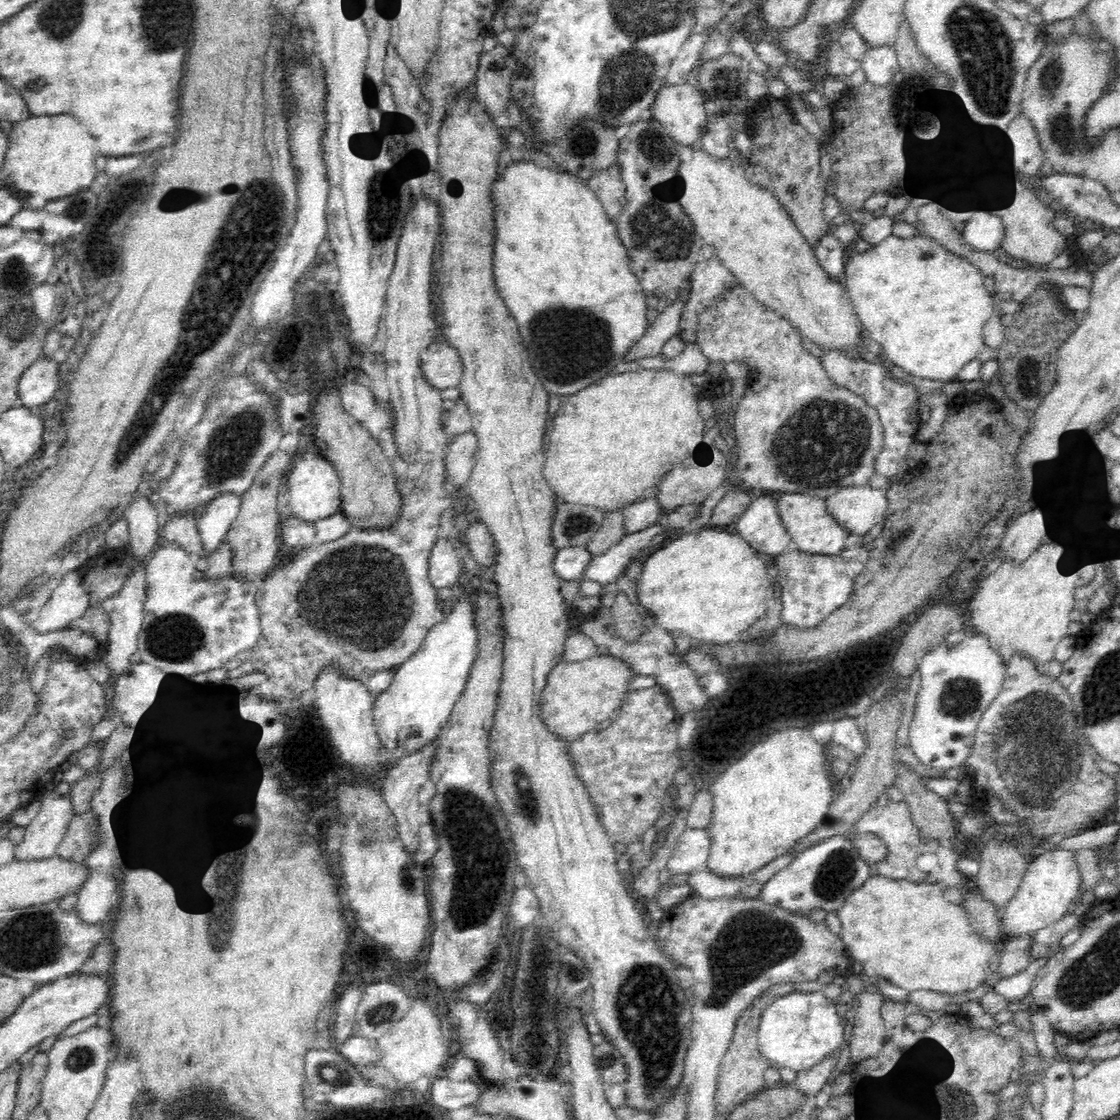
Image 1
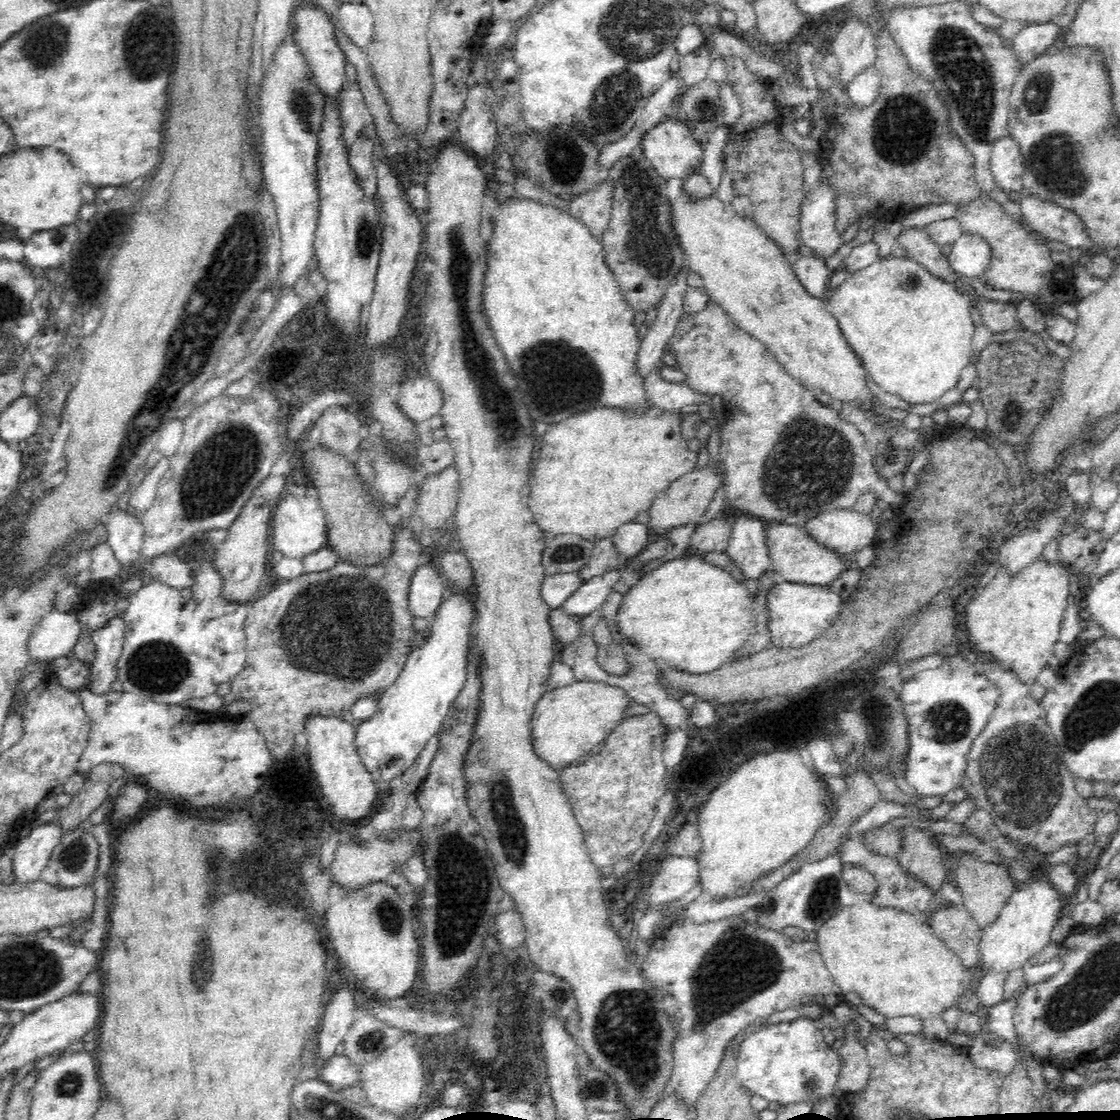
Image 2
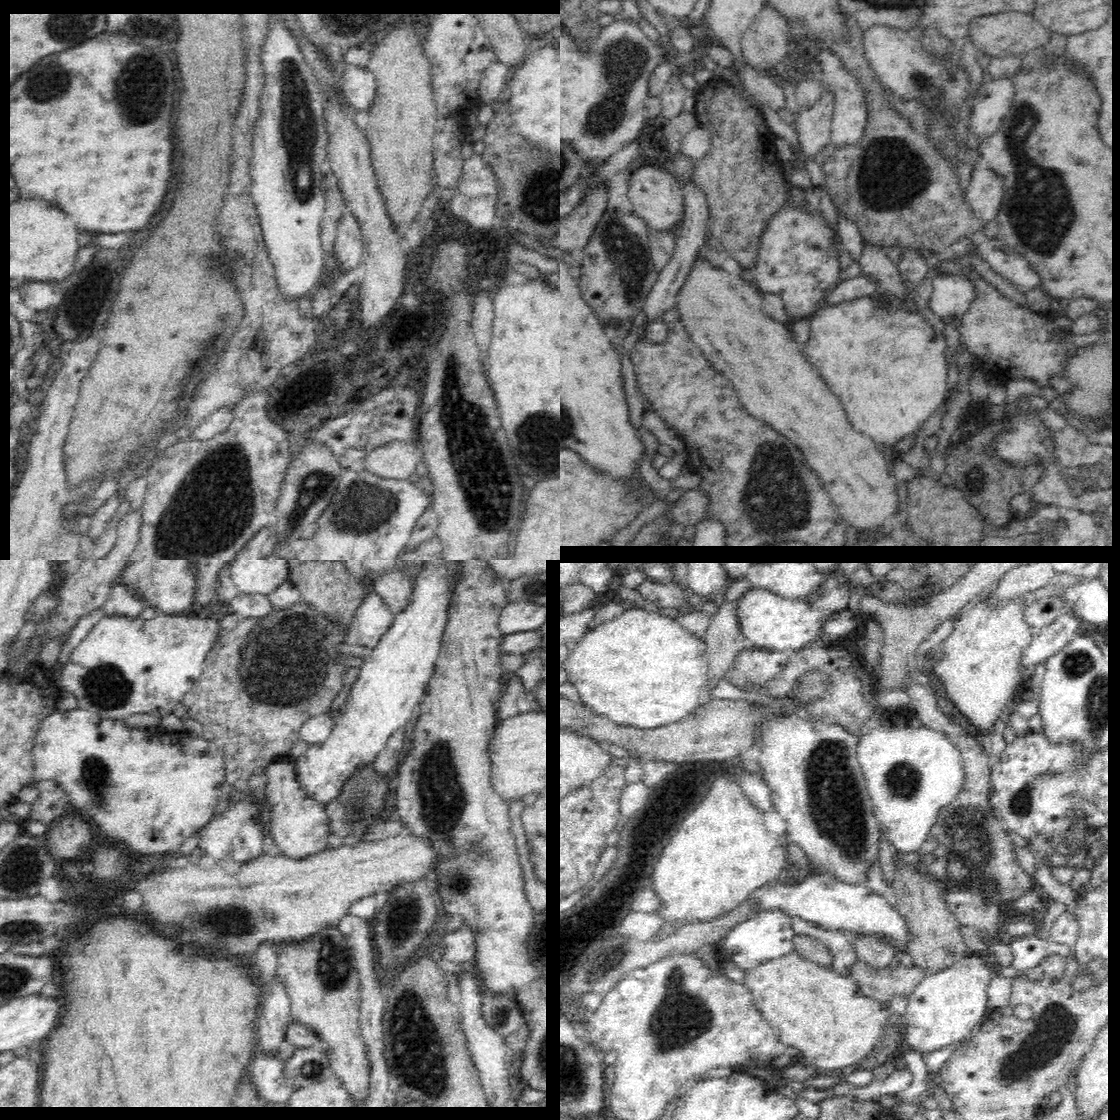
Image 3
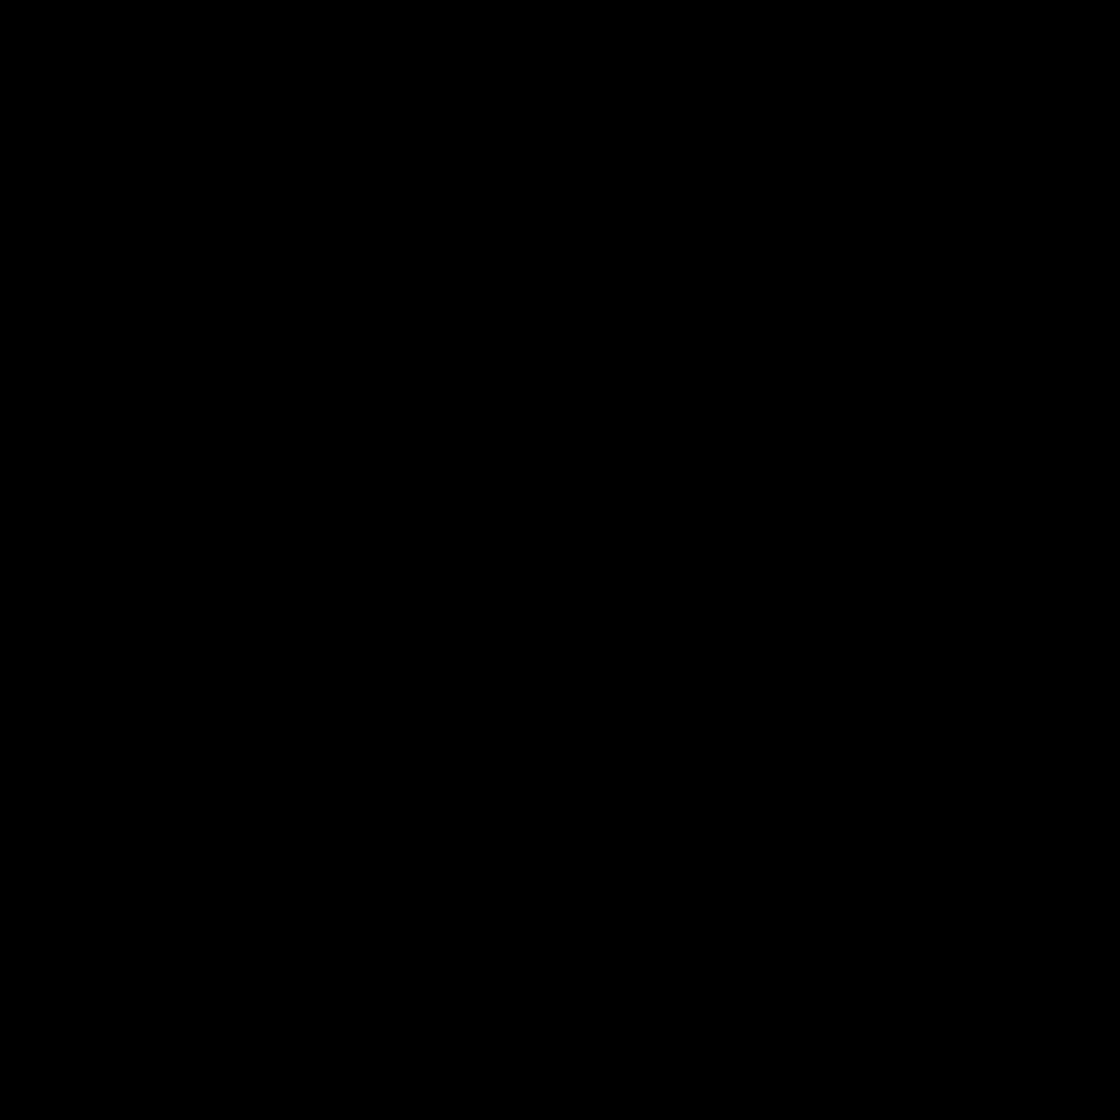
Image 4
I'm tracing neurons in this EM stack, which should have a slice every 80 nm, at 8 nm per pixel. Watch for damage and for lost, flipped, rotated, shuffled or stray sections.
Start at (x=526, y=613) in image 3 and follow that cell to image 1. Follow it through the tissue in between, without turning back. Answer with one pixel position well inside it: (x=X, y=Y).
(x=570, y=564)

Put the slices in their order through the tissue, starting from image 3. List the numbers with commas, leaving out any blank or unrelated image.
3, 2, 1

